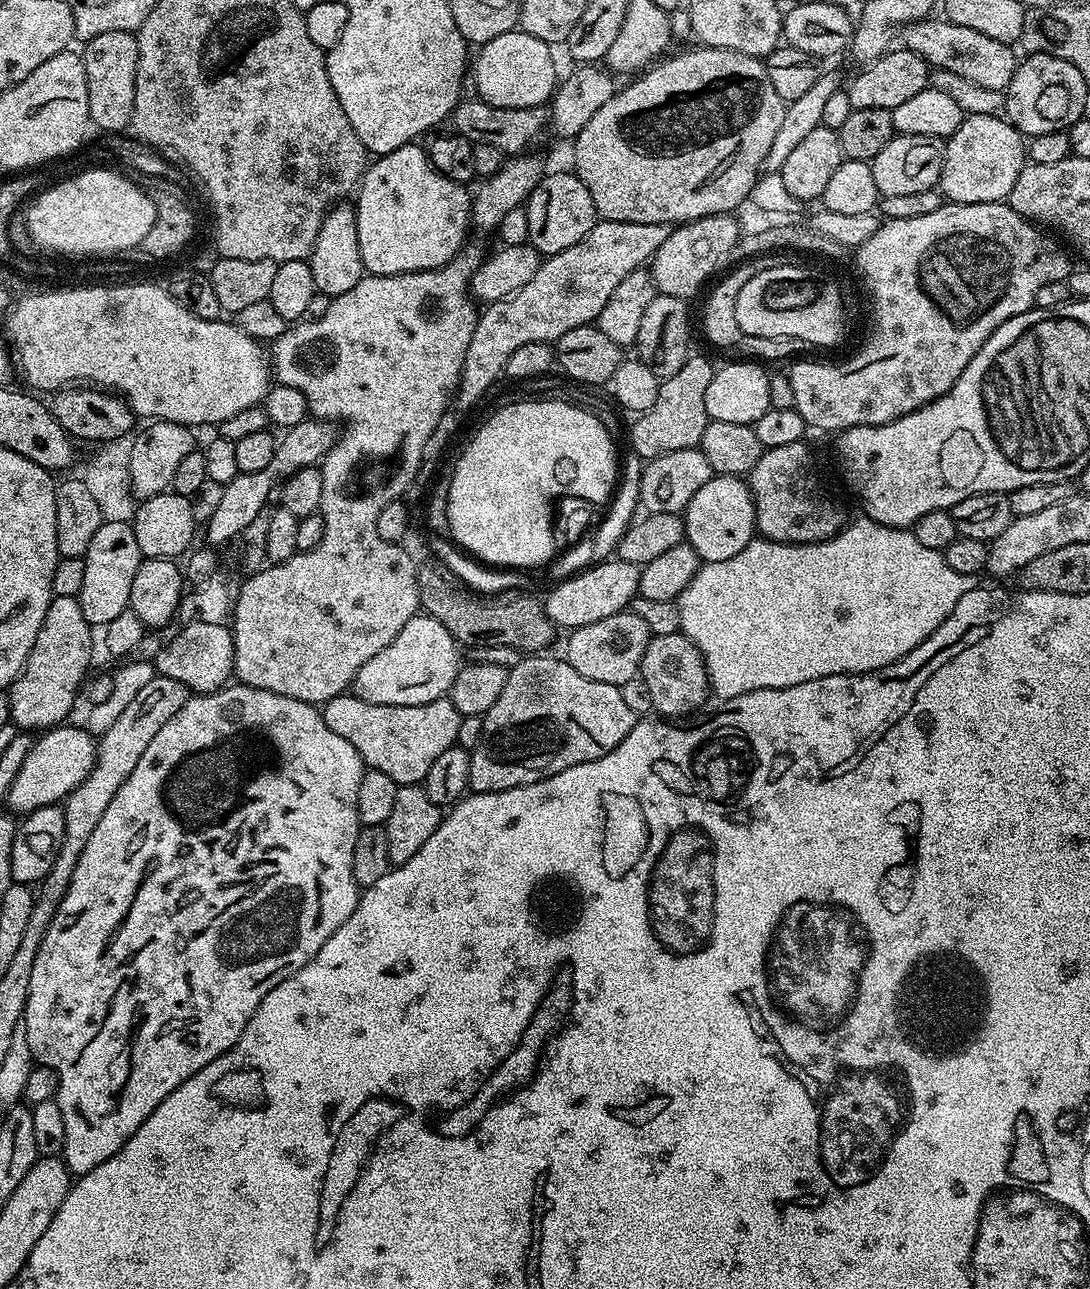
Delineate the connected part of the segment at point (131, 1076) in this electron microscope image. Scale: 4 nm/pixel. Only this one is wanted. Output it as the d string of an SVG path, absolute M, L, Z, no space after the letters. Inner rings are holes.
M239 682L216 692L193 695L182 710L154 734L150 746L146 746L146 754L138 758L138 766L134 766L130 778L122 782L118 794L110 798L106 814L102 814L98 826L94 826L94 834L90 834L90 842L86 842L86 850L82 850L82 858L78 858L78 866L74 866L70 886L42 938L30 970L30 994L22 1023L26 1026L33 1061L54 1069L57 1074L54 1099L65 1123L62 1159L69 1172L77 1177L85 1176L94 1166L106 1162L186 1078L198 1074L198 1070L234 1047L262 998L290 978L290 974L302 970L302 966L322 950L334 930L354 914L361 893L354 878L354 846L362 827L358 818L358 785L365 771L366 765L358 750L326 726L317 705Z

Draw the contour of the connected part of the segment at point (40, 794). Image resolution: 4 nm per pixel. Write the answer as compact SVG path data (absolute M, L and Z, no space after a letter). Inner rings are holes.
M57 726L47 729L41 740L37 739L26 754L26 762L22 762L22 770L18 770L18 778L8 791L6 801L19 814L27 814L42 806L59 805L90 774L96 764L96 745L91 732L80 728Z

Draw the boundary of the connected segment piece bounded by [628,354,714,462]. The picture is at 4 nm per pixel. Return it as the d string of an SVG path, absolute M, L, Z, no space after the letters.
M692 354L682 370L678 370L678 374L670 374L670 378L660 381L654 406L633 419L636 421L628 436L633 450L641 456L641 461L647 462L662 454L671 454L673 450L686 450L699 445L702 430L706 430L709 422L706 414L706 389L710 386L713 371L714 364L706 357Z

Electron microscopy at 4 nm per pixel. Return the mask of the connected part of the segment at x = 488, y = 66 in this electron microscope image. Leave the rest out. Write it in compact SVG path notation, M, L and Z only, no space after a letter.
M513 30L506 34L498 34L490 42L479 45L474 56L474 75L476 77L476 95L485 100L490 106L503 108L539 108L551 101L552 93L556 90L558 75L556 76L556 60L552 57L553 45L542 42L530 34Z

